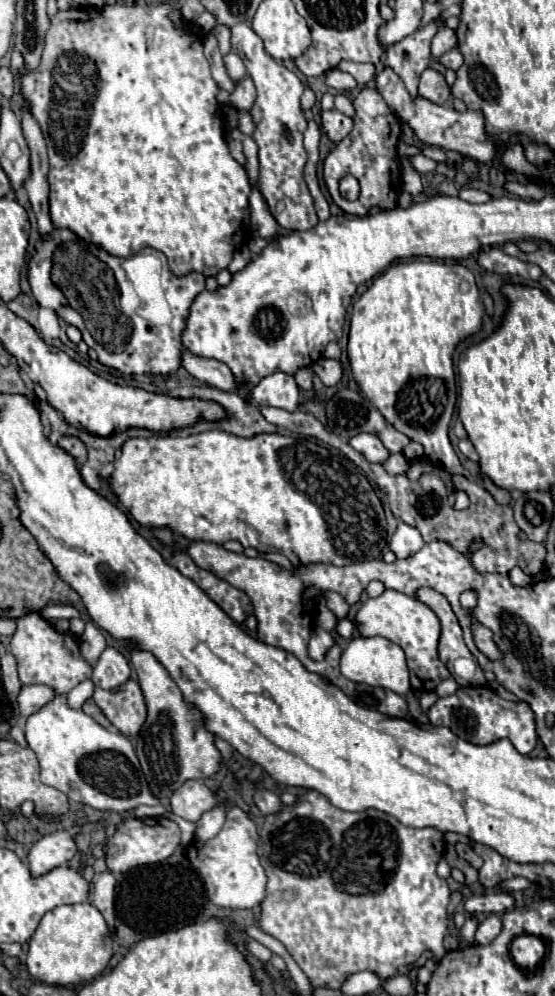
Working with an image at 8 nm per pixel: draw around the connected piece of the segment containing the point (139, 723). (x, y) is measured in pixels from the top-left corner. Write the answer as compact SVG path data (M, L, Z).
M129 679L127 683L123 683L113 691L95 687L93 701L123 735L137 735L147 719L143 691L139 683L133 679Z

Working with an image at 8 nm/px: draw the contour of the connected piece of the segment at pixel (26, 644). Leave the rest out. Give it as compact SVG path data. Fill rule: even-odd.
M29 613L17 619L17 631L11 637L11 653L17 659L19 679L23 685L45 683L55 689L55 693L69 693L75 685L91 677L91 665L81 657L75 637L69 633L59 633L49 621L37 613Z

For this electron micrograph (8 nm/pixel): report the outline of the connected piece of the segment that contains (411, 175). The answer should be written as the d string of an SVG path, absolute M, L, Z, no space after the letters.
M402 157L401 161L401 181L403 181L403 189L409 193L409 195L413 195L413 197L417 197L417 195L421 195L421 191L423 191L423 187L421 187L421 179L419 179L419 173L409 165L409 157Z

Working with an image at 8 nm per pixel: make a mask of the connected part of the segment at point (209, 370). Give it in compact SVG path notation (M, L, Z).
M183 351L183 367L201 383L205 385L211 385L215 389L221 389L221 391L227 391L227 393L233 393L239 383L235 381L235 375L231 373L231 369L221 363L221 361L215 361L215 359L205 359L205 357L195 357L187 351Z

